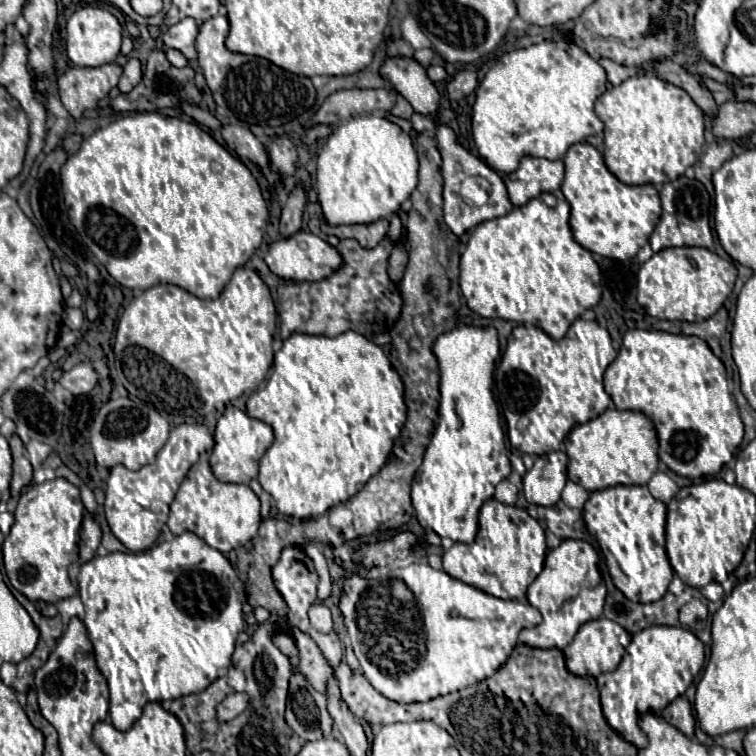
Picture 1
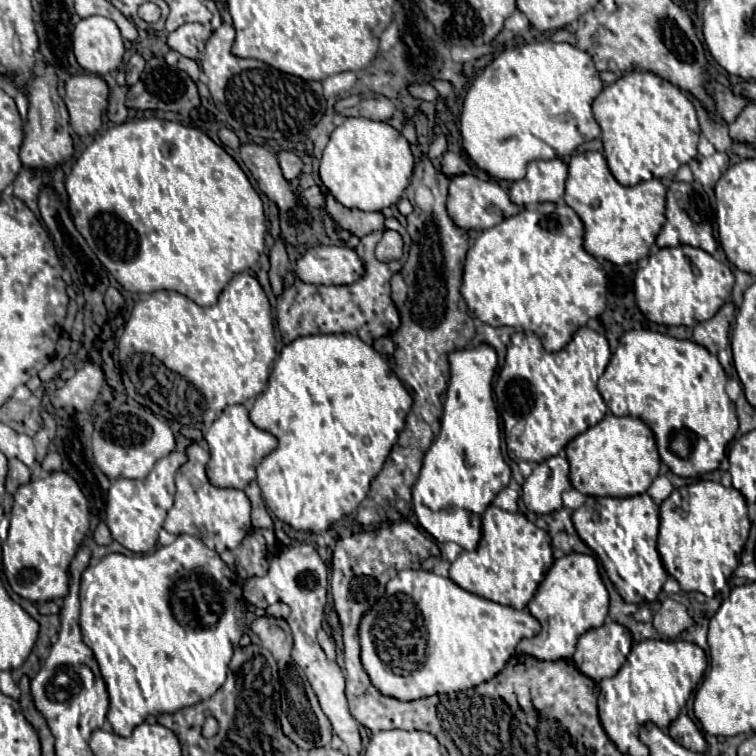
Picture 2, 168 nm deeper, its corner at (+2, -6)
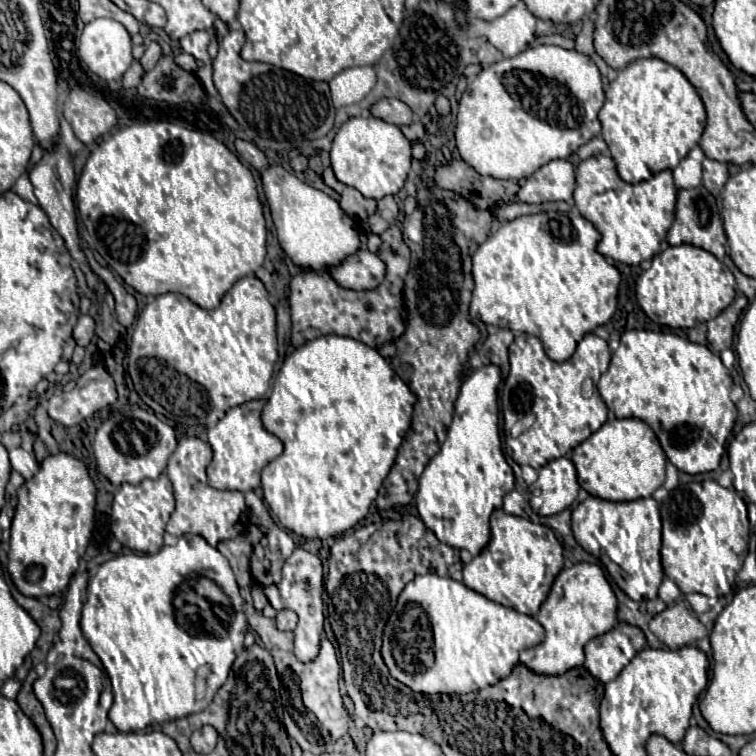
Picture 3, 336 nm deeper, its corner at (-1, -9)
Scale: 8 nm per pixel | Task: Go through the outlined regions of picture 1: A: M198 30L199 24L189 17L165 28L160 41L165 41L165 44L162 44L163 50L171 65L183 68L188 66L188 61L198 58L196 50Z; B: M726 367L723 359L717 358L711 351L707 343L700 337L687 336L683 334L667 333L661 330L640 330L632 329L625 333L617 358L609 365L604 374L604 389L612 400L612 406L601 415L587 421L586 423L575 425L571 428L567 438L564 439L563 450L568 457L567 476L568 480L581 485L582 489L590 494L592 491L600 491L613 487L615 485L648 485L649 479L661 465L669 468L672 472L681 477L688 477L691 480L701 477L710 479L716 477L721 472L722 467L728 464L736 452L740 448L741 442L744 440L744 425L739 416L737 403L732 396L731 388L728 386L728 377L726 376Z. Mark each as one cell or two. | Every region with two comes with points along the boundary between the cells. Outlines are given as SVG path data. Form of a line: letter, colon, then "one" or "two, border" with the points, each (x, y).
A: two, border (163, 47), (175, 48), (188, 60)
B: two, border (611, 406), (623, 410), (639, 410), (651, 421), (656, 431), (657, 455), (661, 464)

